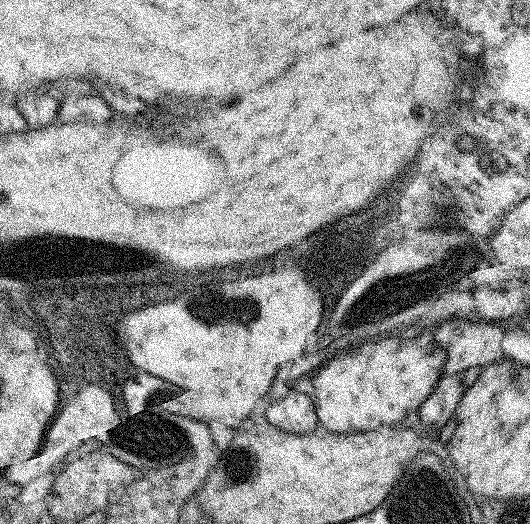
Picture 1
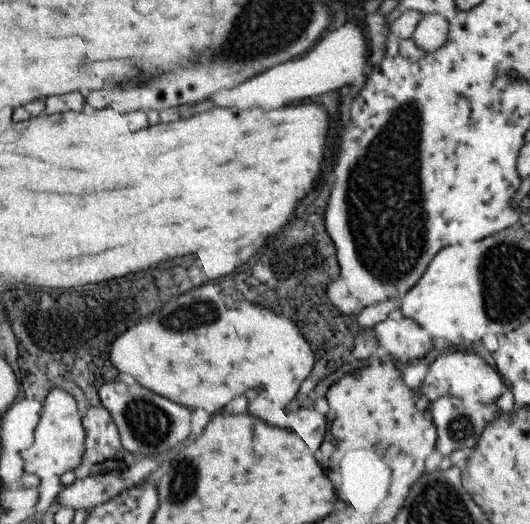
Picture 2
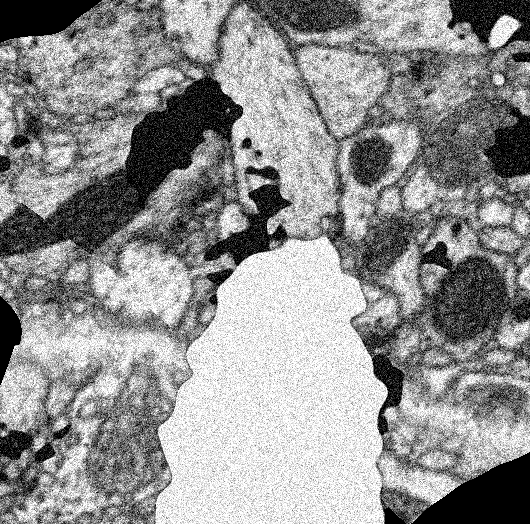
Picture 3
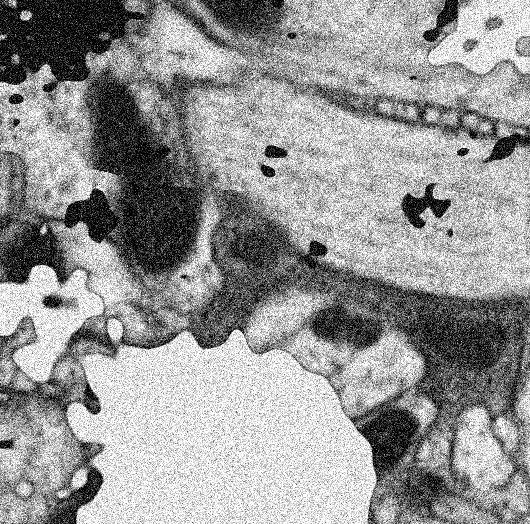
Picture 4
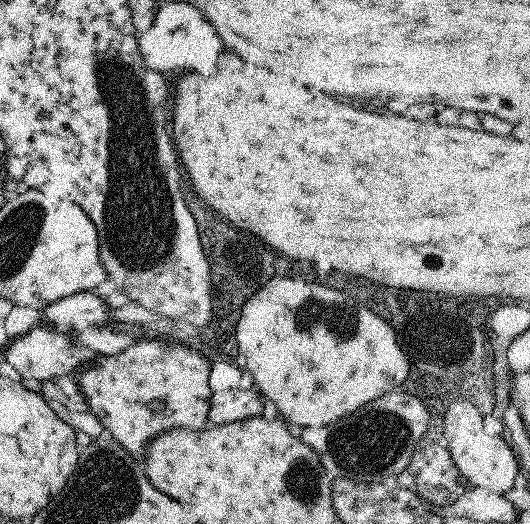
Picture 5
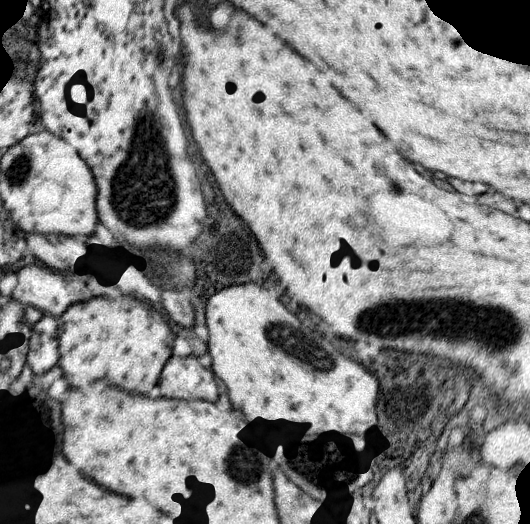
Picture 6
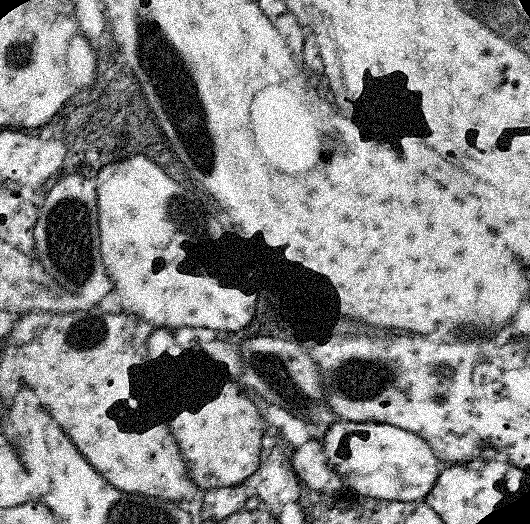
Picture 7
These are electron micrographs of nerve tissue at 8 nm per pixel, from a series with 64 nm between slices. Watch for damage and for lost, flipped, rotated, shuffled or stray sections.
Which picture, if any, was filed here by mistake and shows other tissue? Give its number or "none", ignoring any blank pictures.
3

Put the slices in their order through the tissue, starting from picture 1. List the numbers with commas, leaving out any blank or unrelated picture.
1, 7, 6, 5, 4, 2

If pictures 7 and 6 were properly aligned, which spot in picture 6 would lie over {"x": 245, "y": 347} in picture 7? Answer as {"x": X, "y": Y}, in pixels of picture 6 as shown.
{"x": 188, "y": 295}

